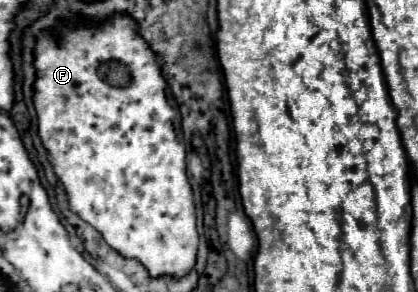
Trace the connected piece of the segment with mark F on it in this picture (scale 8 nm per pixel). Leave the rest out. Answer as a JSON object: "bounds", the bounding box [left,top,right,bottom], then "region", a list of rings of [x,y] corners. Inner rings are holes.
{"bounds":[33,16,199,276],"region":[[[117,16],[109,22],[103,22],[99,26],[91,26],[91,28],[65,26],[65,28],[61,28],[61,32],[63,32],[61,42],[51,40],[49,34],[45,34],[37,40],[37,46],[35,46],[37,82],[35,82],[33,102],[35,102],[35,108],[37,108],[37,116],[39,116],[39,136],[43,140],[43,146],[49,152],[49,158],[55,166],[57,176],[61,178],[61,182],[67,190],[71,210],[75,214],[79,214],[79,218],[83,218],[95,230],[99,230],[101,236],[105,238],[105,242],[113,250],[117,250],[121,256],[135,258],[135,260],[143,262],[151,276],[163,276],[163,274],[181,276],[181,274],[187,274],[195,264],[197,244],[199,244],[199,236],[197,236],[197,228],[195,228],[195,204],[193,204],[193,192],[191,192],[191,186],[189,186],[189,180],[187,180],[185,146],[183,142],[179,142],[181,129],[175,126],[175,124],[181,124],[181,115],[177,106],[171,100],[169,86],[165,84],[165,80],[161,76],[157,56],[151,52],[147,42],[137,34],[137,22],[129,16]],[[101,76],[115,76],[117,84],[111,84],[109,80],[105,80]]]}

